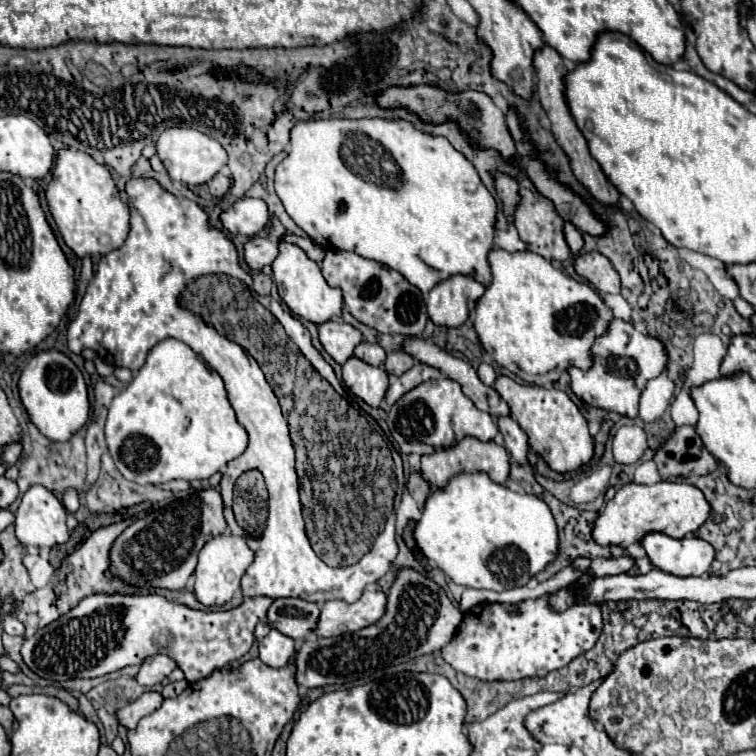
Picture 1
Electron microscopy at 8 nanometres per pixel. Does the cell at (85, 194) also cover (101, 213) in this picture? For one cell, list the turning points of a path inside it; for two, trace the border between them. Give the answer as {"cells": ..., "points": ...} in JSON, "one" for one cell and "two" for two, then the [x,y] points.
{"cells":"one","points":[[96,202]]}

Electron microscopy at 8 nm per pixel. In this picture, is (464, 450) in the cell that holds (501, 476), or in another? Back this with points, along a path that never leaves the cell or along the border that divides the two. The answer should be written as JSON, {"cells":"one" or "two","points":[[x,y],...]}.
{"cells":"one","points":[[490,451]]}

